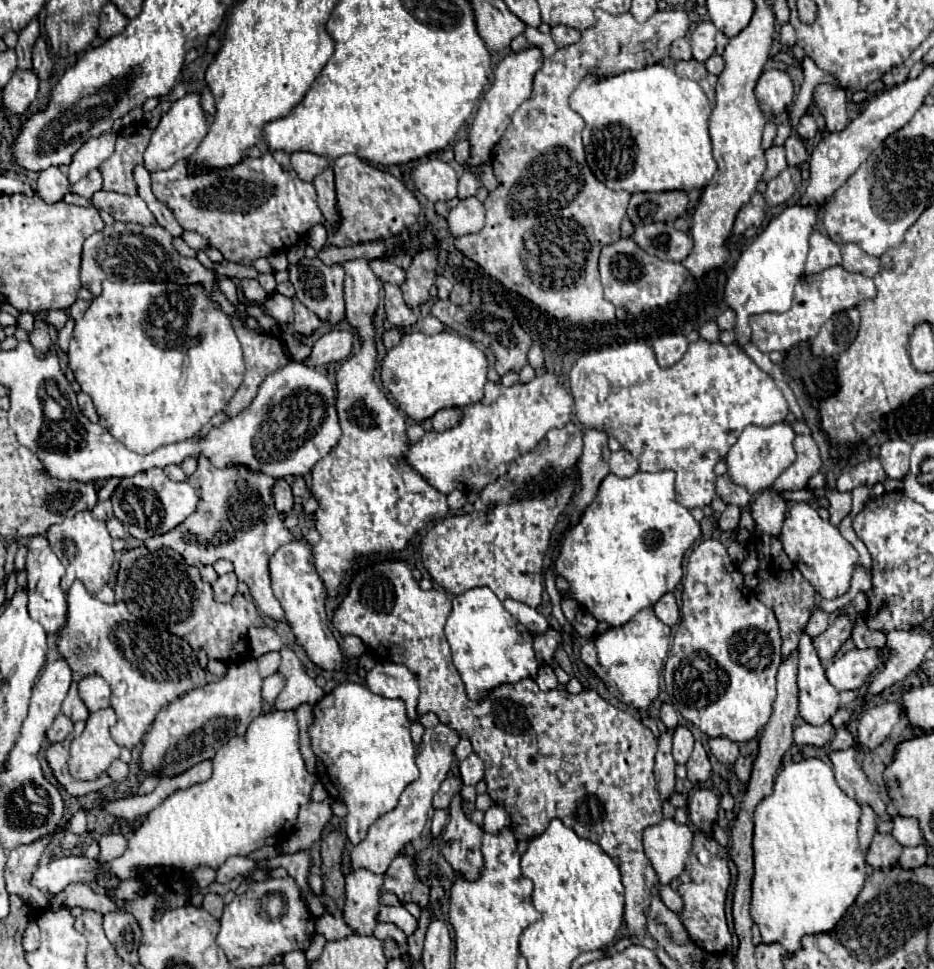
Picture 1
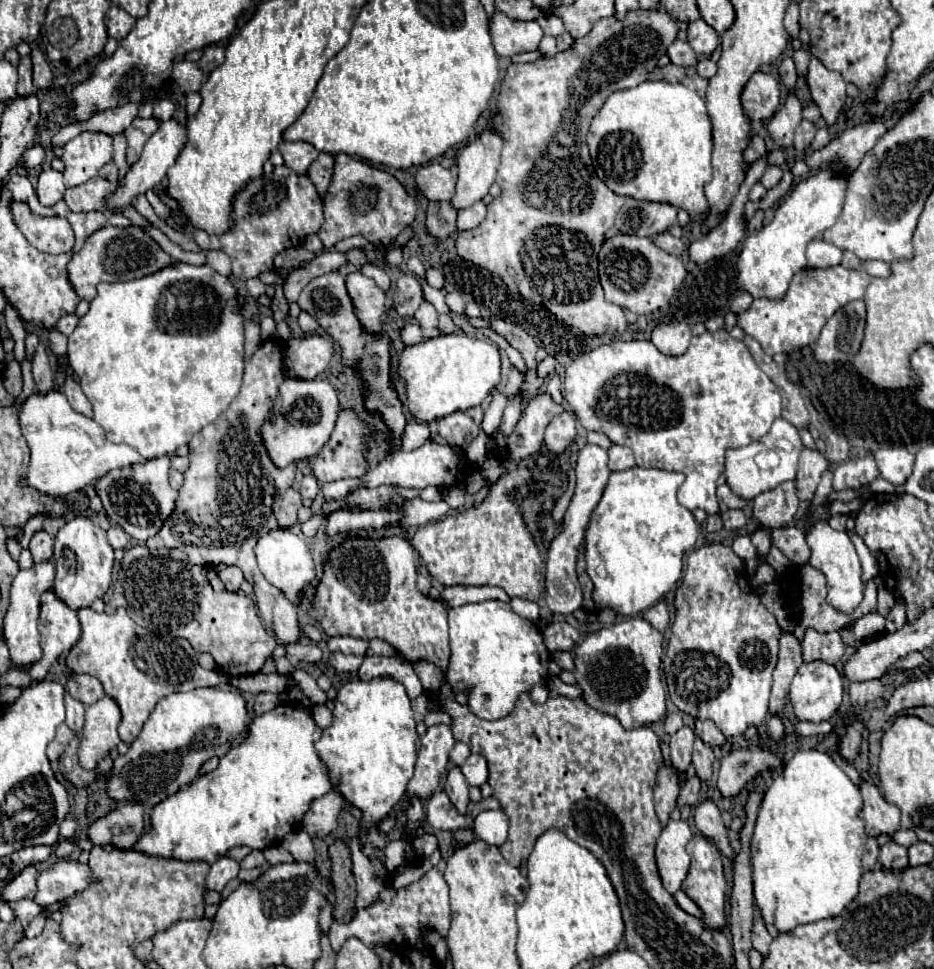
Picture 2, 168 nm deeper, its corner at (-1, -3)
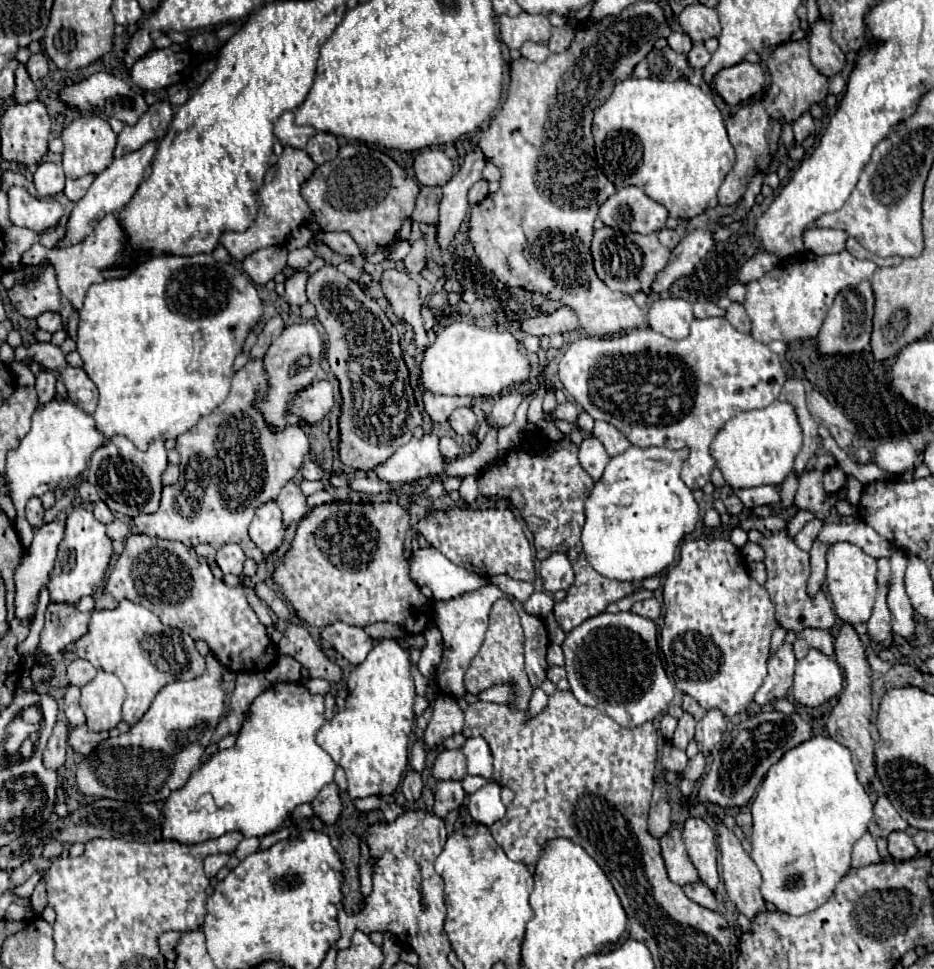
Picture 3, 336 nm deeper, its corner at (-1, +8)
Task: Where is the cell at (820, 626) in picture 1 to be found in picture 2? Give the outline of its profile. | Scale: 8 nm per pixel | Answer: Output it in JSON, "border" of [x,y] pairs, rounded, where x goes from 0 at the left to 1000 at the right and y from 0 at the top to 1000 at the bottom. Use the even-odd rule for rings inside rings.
{"border":[[[867,583],[854,585],[857,595],[857,620],[859,620],[859,647],[869,647],[876,653],[897,651],[910,643],[914,643],[919,637],[925,635],[925,626],[919,626],[914,633],[897,633],[893,626],[884,621],[885,606],[881,591],[874,589]]]}

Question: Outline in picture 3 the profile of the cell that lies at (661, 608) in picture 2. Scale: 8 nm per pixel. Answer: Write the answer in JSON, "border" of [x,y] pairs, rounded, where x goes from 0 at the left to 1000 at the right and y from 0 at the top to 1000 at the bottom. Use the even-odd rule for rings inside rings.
{"border":[[[702,617],[687,619],[687,621],[681,621],[675,630],[681,632],[683,636],[690,636],[690,638],[696,638],[696,640],[704,640],[704,636],[707,636],[707,621]]]}

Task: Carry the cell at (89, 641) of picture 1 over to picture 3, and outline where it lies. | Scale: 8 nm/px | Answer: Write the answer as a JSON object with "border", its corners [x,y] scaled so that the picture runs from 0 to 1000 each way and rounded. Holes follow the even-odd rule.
{"border":[[[131,619],[122,630],[101,630],[94,654],[79,663],[79,675],[94,681],[101,689],[120,693],[131,702],[135,710],[131,741],[139,749],[156,737],[165,718],[178,706],[208,702],[221,691],[218,679],[212,675],[201,654],[176,646],[167,634],[139,619]]]}

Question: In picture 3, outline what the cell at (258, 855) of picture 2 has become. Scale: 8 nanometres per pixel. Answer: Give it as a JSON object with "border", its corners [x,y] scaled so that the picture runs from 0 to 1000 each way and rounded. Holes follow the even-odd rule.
{"border":[[[269,864],[257,869],[253,881],[255,881],[255,885],[263,885],[266,881],[270,881],[270,879],[274,879],[274,877],[276,877],[276,867],[274,867],[274,864]]]}

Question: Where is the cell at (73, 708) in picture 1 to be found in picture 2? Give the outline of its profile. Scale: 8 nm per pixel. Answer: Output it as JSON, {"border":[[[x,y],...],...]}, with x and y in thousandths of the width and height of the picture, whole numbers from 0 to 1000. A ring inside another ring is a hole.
{"border":[[[75,717],[69,719],[69,725],[71,725],[71,748],[77,754],[86,756],[88,750],[90,750],[90,734],[92,734],[92,730],[84,721],[79,721]]]}

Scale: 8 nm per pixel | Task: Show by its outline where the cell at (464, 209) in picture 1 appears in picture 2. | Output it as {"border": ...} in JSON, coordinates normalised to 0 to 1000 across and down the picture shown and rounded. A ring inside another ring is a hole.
{"border":[[[512,207],[505,214],[499,214],[499,216],[490,218],[488,234],[490,234],[490,238],[507,236],[507,234],[512,234],[518,228],[518,224],[520,224],[520,212],[516,207]]]}

